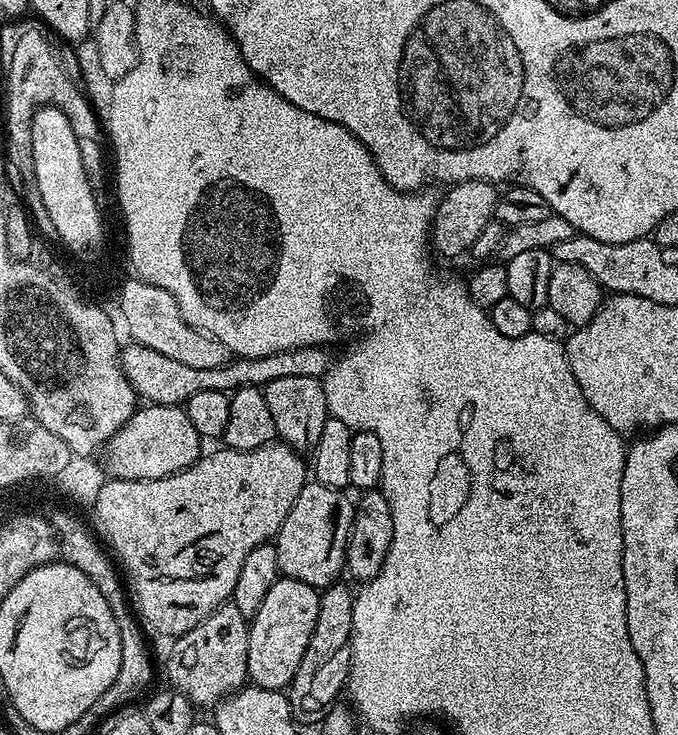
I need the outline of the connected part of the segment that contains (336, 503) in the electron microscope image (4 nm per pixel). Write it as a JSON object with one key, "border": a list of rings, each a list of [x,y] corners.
{"border":[[[305,483],[302,494],[298,494],[294,506],[290,506],[290,514],[286,514],[286,522],[282,522],[274,538],[281,577],[306,582],[317,590],[328,588],[341,579],[354,511],[353,497],[348,494],[339,488]]]}

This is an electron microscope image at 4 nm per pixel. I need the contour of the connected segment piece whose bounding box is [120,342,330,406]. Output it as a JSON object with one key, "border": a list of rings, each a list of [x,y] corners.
{"border":[[[132,342],[120,354],[120,368],[130,386],[141,401],[150,404],[175,404],[183,406],[194,394],[201,390],[222,390],[233,393],[240,388],[263,389],[264,385],[274,382],[274,378],[314,378],[320,380],[330,367],[329,349],[315,344],[282,350],[274,354],[266,354],[259,358],[242,356],[229,359],[227,364],[214,366],[214,370],[194,370],[194,366],[185,366],[182,362],[174,362],[174,358],[166,358],[166,354],[158,354],[158,350],[150,350],[146,346]]]}

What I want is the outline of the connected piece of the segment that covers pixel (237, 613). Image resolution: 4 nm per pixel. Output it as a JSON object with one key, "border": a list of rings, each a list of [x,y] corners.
{"border":[[[225,602],[220,604],[215,608],[212,613],[210,613],[204,621],[198,626],[194,626],[190,631],[183,632],[181,636],[175,637],[172,649],[168,652],[168,680],[173,689],[177,692],[181,692],[187,700],[192,701],[193,705],[199,706],[200,704],[204,708],[211,709],[213,706],[220,703],[221,700],[226,699],[226,697],[232,695],[233,692],[240,691],[241,688],[245,687],[249,683],[248,678],[248,625],[250,623],[249,617],[242,614],[242,610],[238,610],[238,606],[234,606],[230,602]]]}

